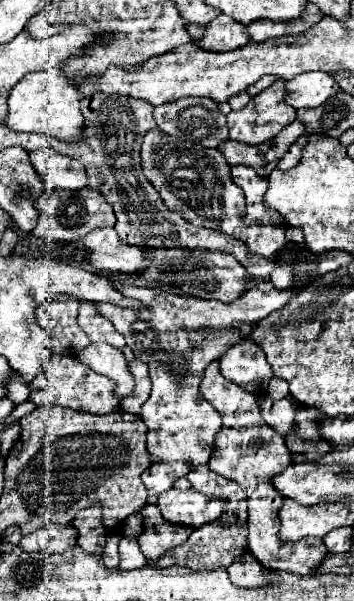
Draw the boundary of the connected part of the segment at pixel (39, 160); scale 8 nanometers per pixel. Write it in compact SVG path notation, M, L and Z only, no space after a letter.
M53 148L35 150L31 152L31 164L45 182L53 184L53 188L65 188L65 190L87 188L87 172L77 158L63 154L61 160L61 154Z

